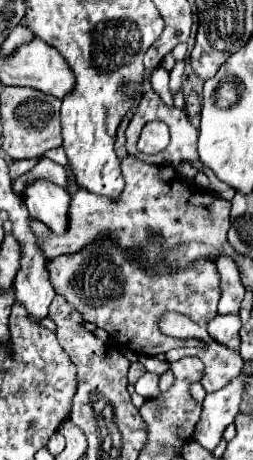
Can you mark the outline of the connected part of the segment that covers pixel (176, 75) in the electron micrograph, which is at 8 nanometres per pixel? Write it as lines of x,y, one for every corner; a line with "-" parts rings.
184,61
176,63
174,69
170,71
170,93
172,95
176,95
180,91
180,87
182,87
182,81
184,81
182,73
184,73

